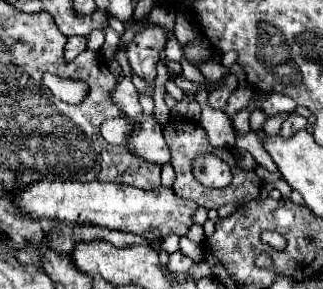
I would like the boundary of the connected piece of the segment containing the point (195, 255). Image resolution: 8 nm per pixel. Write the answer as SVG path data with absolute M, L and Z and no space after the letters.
M183 236L181 238L181 252L185 256L189 256L193 262L199 262L201 260L201 254L203 254L203 244L195 244L187 236Z

